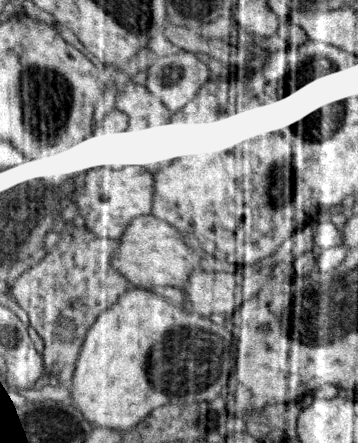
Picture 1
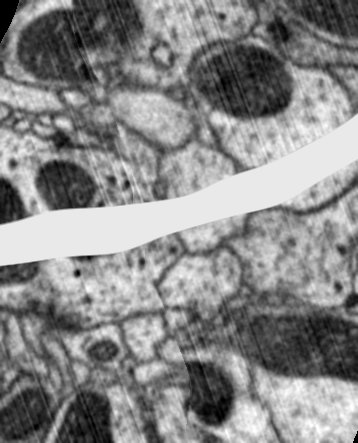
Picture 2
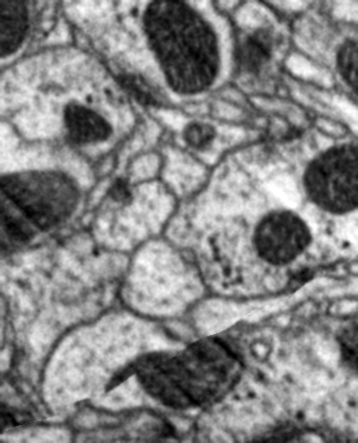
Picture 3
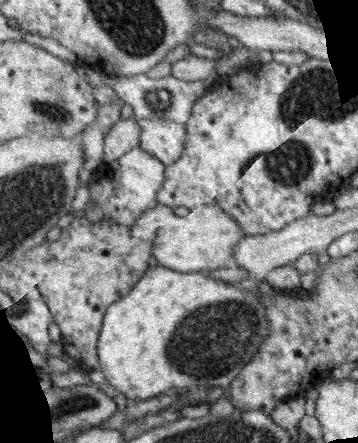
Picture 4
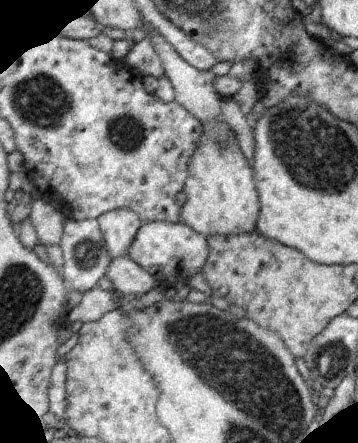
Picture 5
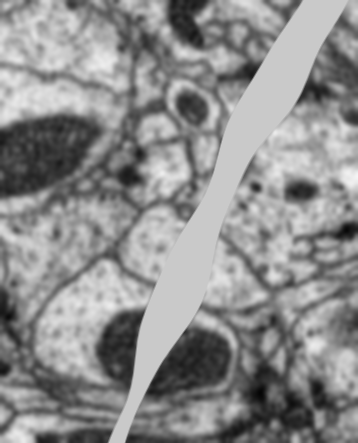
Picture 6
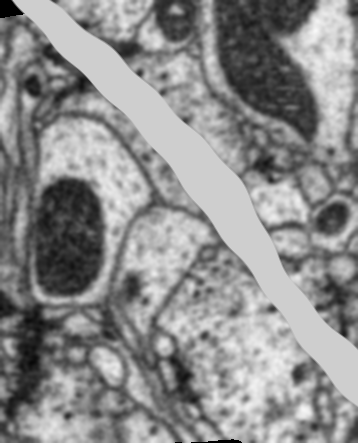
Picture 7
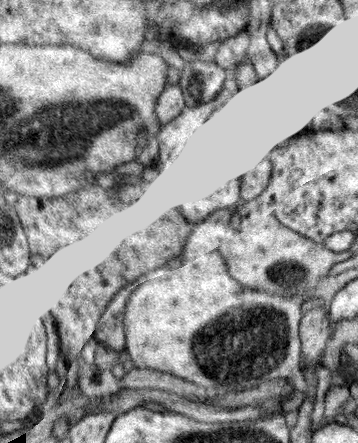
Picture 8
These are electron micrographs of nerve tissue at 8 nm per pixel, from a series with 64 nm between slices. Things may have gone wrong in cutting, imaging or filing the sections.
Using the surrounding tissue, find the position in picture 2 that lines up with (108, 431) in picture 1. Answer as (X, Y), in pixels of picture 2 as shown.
(353, 85)

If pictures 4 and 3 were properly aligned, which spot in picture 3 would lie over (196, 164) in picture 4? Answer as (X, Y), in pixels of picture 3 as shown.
(216, 208)

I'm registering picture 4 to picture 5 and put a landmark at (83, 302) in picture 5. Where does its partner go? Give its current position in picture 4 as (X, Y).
(112, 86)

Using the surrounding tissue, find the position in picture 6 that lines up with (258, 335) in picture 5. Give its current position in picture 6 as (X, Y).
(21, 196)

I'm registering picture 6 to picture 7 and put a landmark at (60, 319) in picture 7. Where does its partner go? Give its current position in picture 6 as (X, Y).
(257, 370)

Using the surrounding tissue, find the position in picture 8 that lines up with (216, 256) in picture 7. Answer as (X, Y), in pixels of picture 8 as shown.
(234, 218)

